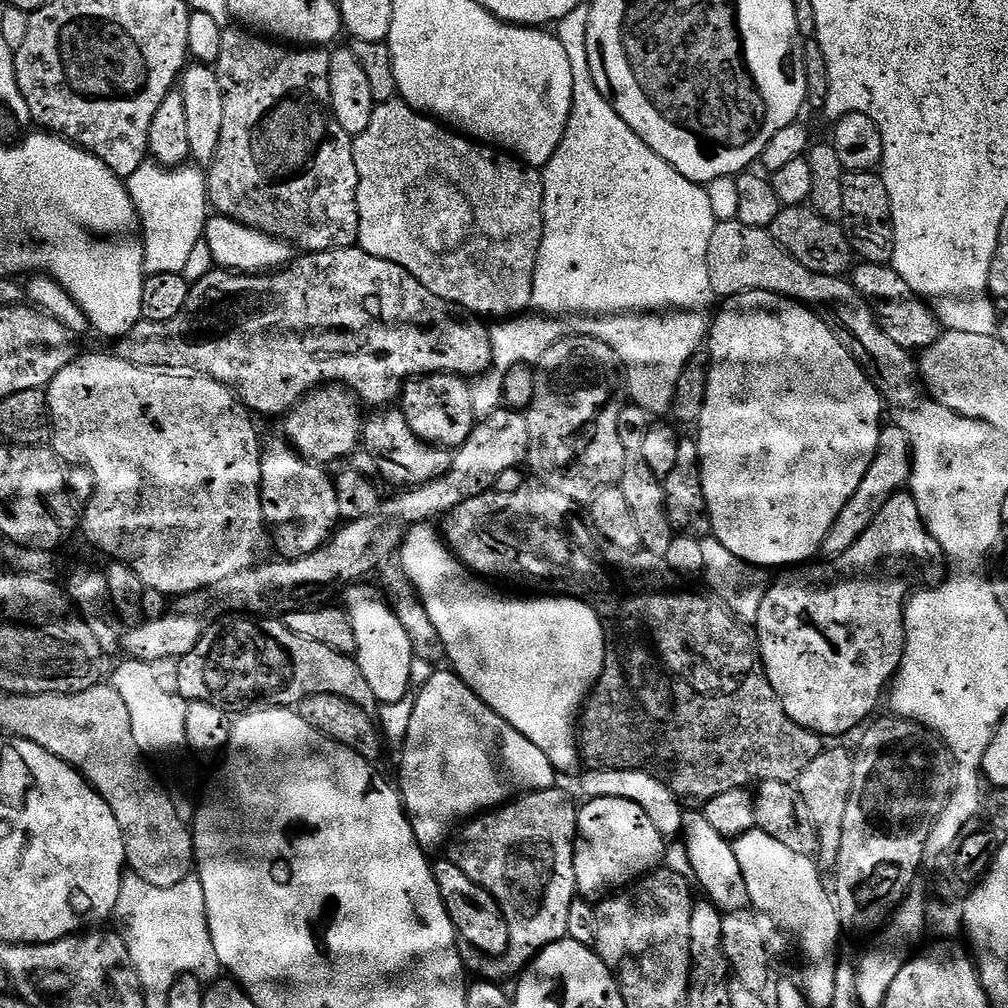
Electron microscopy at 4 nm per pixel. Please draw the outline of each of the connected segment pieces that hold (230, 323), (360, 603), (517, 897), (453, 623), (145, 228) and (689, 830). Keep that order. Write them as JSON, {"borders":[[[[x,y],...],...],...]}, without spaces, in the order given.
{"borders":[[[[359,246],[351,248],[327,248],[324,252],[311,254],[300,254],[282,268],[269,270],[263,274],[245,274],[231,270],[213,270],[207,272],[202,279],[195,281],[189,287],[186,306],[170,318],[170,322],[150,322],[141,318],[136,323],[134,330],[119,337],[115,341],[115,355],[120,359],[130,362],[134,366],[143,368],[158,368],[161,370],[191,370],[193,373],[209,376],[218,382],[222,382],[236,394],[236,399],[253,414],[261,412],[264,416],[283,417],[291,410],[301,396],[309,393],[314,388],[339,384],[348,389],[349,392],[360,396],[372,406],[388,406],[392,400],[401,395],[402,385],[417,377],[430,376],[433,374],[451,374],[461,378],[475,378],[487,371],[492,365],[492,348],[489,329],[484,329],[485,321],[477,318],[464,309],[430,294],[418,278],[414,278],[402,266],[390,262],[386,258],[374,258],[374,254],[366,254]]],[[[364,582],[353,583],[343,593],[345,596],[342,604],[348,613],[352,637],[356,643],[354,658],[366,677],[370,690],[374,690],[376,701],[380,704],[398,702],[413,687],[410,680],[412,647],[406,632],[402,630],[402,624],[390,610],[387,600],[378,595],[377,589],[375,592],[366,585]]],[[[557,786],[537,792],[526,792],[500,805],[499,808],[485,811],[469,819],[451,837],[447,845],[447,859],[452,860],[454,866],[458,866],[462,874],[466,874],[466,878],[481,884],[495,898],[510,930],[510,942],[501,956],[483,956],[481,952],[461,951],[460,960],[471,975],[472,972],[476,975],[473,977],[493,982],[505,982],[504,980],[510,979],[511,976],[519,977],[543,948],[565,939],[568,935],[567,918],[570,904],[578,896],[574,878],[578,804],[575,804],[562,788]]],[[[431,523],[414,524],[411,528],[403,533],[402,543],[398,548],[399,567],[404,569],[404,573],[408,575],[408,581],[416,587],[416,593],[420,595],[420,600],[426,606],[426,614],[430,614],[430,622],[434,622],[434,627],[438,629],[438,638],[442,638],[446,660],[454,669],[457,676],[484,701],[489,704],[497,714],[502,717],[510,726],[514,726],[514,730],[518,730],[518,734],[522,734],[526,738],[530,738],[530,742],[534,742],[534,746],[538,746],[538,750],[542,750],[542,754],[546,754],[546,758],[550,758],[550,762],[556,768],[557,773],[564,772],[579,773],[582,768],[580,758],[580,746],[578,743],[578,713],[581,711],[582,705],[591,692],[592,687],[596,685],[596,679],[602,674],[604,669],[604,632],[601,624],[601,613],[592,609],[590,605],[583,604],[580,598],[550,598],[554,600],[519,600],[516,596],[503,596],[500,592],[495,592],[492,588],[487,588],[483,579],[477,578],[473,573],[461,564],[451,548],[444,543],[441,533],[432,529]]],[[[145,162],[142,166],[138,166],[138,170],[134,170],[134,174],[127,177],[126,183],[128,193],[136,207],[136,214],[140,217],[140,231],[144,241],[144,270],[149,276],[154,274],[170,274],[171,272],[183,273],[186,262],[190,262],[190,254],[194,252],[197,245],[204,240],[204,229],[210,219],[210,205],[208,203],[208,181],[205,173],[199,167],[191,166],[165,166],[155,162]]],[[[686,810],[680,828],[680,841],[685,844],[695,883],[704,890],[703,895],[723,913],[745,911],[751,900],[746,890],[745,878],[738,866],[732,844],[710,825],[700,810]]]]}

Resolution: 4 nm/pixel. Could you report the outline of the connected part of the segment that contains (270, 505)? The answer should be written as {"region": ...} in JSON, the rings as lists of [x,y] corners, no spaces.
{"region":[[[265,439],[260,453],[260,501],[262,502],[262,514],[264,522],[270,529],[271,543],[276,543],[279,555],[285,560],[297,560],[306,554],[314,554],[328,537],[336,531],[338,521],[341,519],[338,510],[338,498],[336,497],[336,485],[331,475],[327,476],[325,469],[319,464],[304,459],[287,439]]]}

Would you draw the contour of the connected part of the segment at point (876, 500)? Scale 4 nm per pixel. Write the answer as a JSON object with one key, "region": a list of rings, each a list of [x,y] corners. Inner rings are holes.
{"region":[[[895,426],[881,427],[878,448],[870,462],[868,473],[858,482],[858,488],[854,490],[854,494],[838,514],[832,529],[826,534],[822,547],[823,555],[826,554],[829,556],[828,558],[835,558],[841,552],[845,552],[868,529],[870,522],[874,522],[878,510],[882,510],[882,506],[888,498],[896,495],[907,485],[911,474],[912,447],[908,442],[908,436],[903,430]]]}

